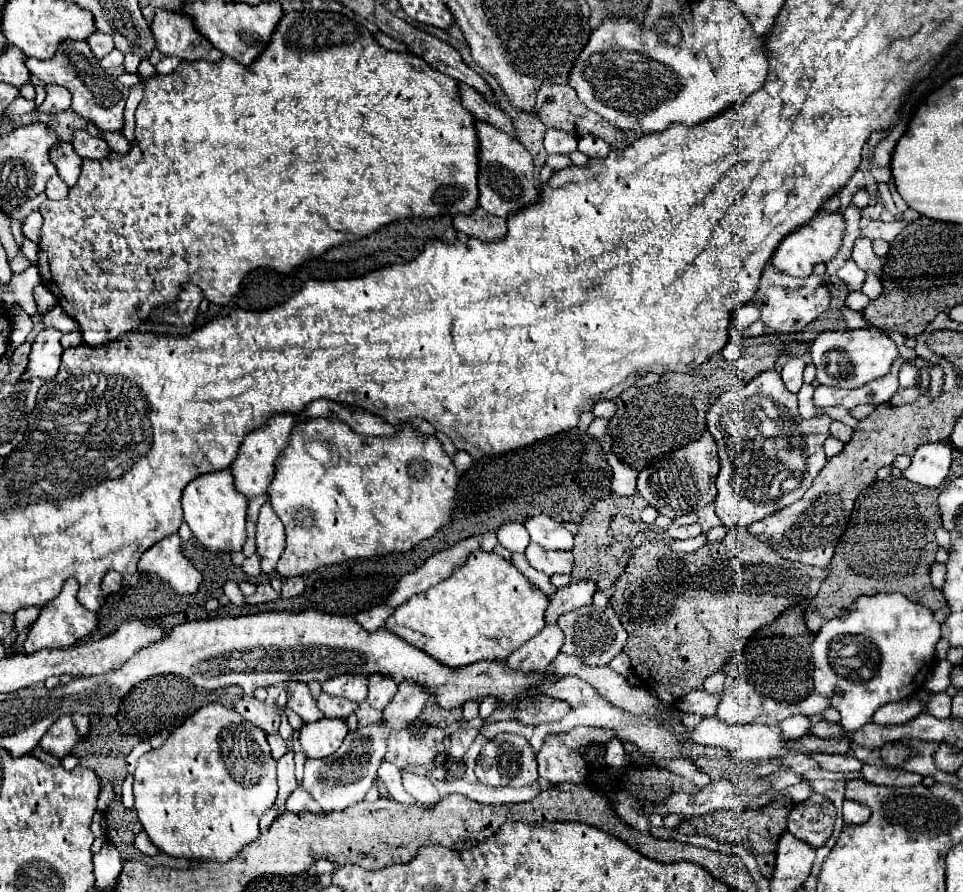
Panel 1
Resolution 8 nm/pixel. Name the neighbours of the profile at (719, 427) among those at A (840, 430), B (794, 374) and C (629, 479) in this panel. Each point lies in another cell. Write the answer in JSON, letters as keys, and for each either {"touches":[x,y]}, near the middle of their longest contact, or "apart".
{"A":{"touches":[830,429]},"B":{"touches":[783,383]},"C":"apart"}

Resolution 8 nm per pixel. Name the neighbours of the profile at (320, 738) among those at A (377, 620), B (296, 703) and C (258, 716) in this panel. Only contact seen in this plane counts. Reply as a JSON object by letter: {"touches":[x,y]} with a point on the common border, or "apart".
{"A":"apart","B":{"touches":[315,721]},"C":"apart"}

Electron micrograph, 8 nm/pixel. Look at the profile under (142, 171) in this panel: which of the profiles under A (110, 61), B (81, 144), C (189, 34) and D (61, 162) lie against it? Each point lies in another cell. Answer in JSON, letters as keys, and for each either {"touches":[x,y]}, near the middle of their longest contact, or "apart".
{"A":"apart","B":{"touches":[96,159]},"C":{"touches":[202,60]},"D":{"touches":[79,174]}}

